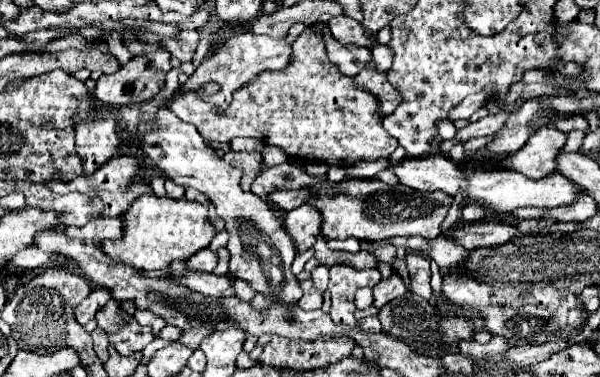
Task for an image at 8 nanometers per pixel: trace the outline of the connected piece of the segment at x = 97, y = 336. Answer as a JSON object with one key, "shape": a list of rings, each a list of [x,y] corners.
{"shape":[[[97,327],[91,333],[91,337],[93,337],[93,349],[95,349],[95,353],[99,355],[101,361],[107,361],[107,345],[109,345],[109,341],[105,337],[105,331],[101,327]]]}

